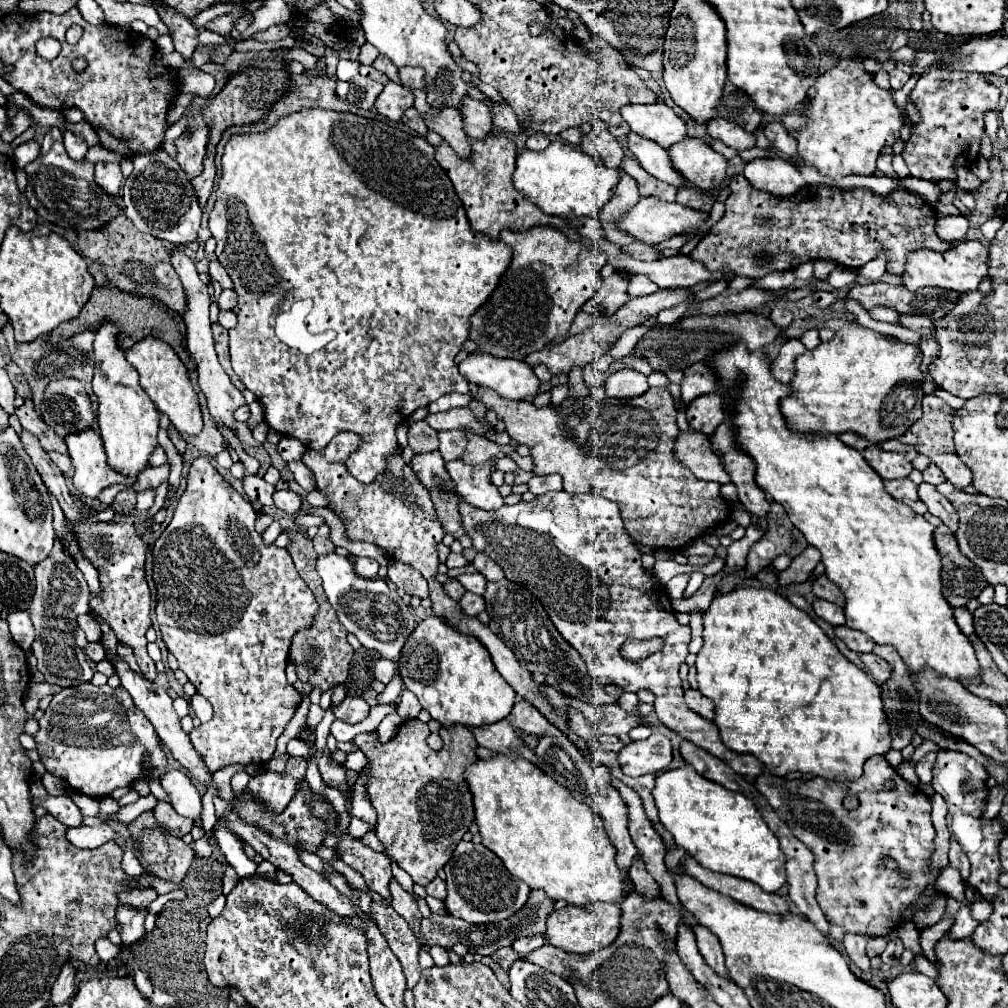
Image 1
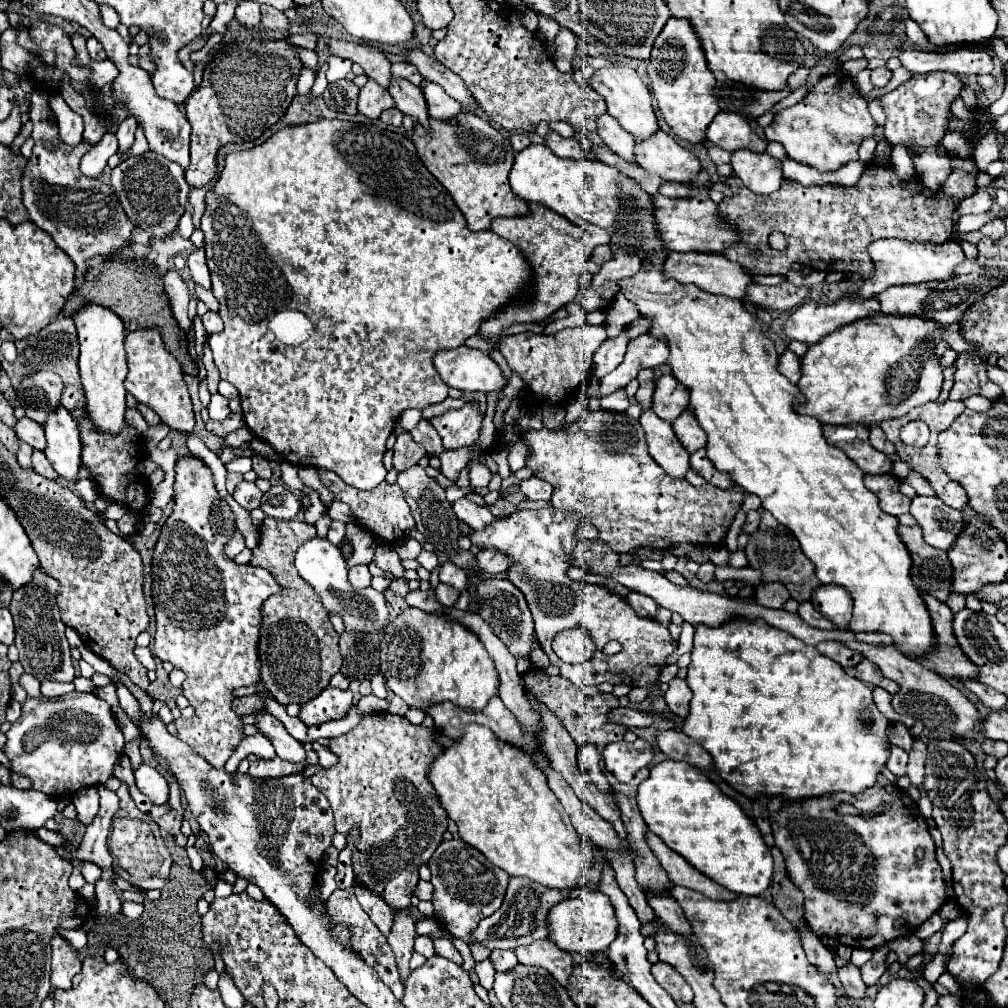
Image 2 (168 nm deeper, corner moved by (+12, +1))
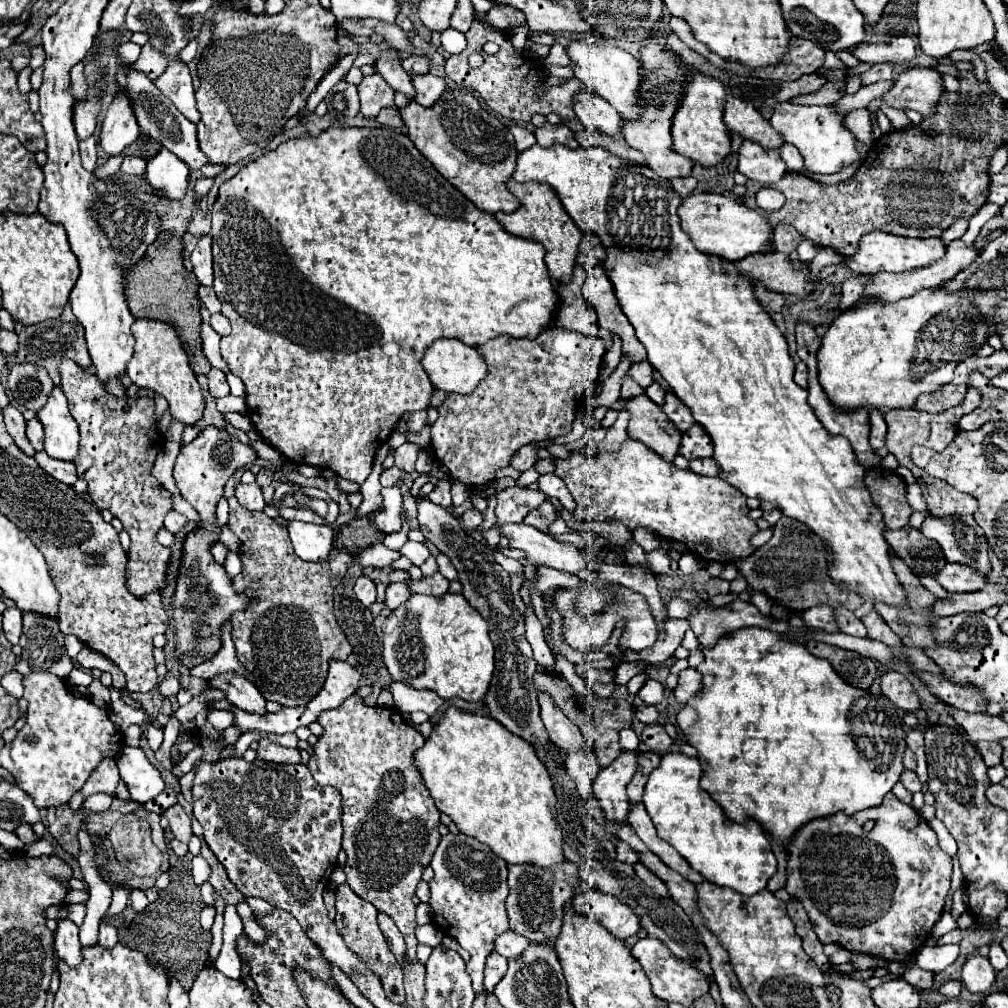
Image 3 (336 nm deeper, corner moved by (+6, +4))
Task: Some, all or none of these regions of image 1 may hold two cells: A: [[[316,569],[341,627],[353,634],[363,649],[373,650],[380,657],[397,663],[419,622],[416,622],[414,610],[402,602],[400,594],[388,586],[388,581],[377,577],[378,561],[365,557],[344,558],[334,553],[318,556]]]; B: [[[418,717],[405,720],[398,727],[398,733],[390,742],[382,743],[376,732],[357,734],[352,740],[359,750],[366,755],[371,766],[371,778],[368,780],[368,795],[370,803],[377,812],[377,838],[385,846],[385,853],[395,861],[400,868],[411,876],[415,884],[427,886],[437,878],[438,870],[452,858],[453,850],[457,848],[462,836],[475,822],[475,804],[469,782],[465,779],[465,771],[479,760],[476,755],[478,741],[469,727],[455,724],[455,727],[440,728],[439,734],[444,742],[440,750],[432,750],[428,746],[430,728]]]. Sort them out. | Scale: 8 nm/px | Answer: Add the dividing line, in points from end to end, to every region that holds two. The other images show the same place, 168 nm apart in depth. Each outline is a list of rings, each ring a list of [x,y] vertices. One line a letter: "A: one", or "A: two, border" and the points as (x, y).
A: two, border (352, 558), (352, 565), (357, 573), (363, 577), (376, 577)
B: one

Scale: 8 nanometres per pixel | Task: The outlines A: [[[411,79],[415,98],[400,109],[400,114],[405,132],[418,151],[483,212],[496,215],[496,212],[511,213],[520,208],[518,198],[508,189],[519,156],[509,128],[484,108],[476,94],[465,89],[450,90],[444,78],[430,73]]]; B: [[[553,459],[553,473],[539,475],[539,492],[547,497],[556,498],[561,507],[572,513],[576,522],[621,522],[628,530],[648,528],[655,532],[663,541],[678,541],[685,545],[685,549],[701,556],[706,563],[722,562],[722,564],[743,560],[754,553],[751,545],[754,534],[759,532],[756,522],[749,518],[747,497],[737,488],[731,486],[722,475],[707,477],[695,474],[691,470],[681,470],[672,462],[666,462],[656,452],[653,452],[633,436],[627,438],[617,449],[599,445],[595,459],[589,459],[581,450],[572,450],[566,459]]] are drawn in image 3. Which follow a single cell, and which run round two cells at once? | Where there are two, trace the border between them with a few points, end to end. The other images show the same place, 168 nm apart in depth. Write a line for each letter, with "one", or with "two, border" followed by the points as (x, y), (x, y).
A: two, border (448, 88), (432, 105), (425, 106), (414, 101)
B: two, border (553, 473), (564, 482), (573, 500), (572, 512)

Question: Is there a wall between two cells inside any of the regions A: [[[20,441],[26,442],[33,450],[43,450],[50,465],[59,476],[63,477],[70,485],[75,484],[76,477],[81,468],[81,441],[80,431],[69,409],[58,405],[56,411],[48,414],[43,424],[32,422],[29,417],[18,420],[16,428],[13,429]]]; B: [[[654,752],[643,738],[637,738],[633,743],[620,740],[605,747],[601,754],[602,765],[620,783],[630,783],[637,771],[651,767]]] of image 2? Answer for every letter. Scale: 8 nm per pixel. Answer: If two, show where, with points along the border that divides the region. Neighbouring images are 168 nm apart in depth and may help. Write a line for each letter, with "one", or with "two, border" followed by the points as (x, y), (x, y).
A: two, border (43, 424), (44, 437), (44, 449)
B: one

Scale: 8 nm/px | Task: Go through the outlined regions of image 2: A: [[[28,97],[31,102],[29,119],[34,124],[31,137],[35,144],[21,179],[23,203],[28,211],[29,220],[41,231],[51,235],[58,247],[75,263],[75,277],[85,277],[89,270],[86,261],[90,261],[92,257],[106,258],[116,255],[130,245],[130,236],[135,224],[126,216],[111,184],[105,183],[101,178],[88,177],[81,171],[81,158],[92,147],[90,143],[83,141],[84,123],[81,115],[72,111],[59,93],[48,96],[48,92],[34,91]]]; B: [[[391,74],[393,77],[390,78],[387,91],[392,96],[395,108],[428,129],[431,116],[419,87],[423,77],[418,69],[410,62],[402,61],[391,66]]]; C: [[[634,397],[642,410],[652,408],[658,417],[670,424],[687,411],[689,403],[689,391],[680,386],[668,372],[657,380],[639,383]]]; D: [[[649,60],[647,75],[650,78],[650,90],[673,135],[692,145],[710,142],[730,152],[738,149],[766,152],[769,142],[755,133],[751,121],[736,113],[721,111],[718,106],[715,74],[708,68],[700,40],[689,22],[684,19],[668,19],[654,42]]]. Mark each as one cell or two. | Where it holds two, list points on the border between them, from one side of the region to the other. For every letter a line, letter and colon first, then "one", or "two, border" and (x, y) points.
A: two, border (49, 96), (48, 105), (54, 116), (58, 135), (71, 145), (82, 141)
B: two, border (393, 77), (405, 78), (418, 86)
C: two, border (656, 380), (652, 388), (651, 407)
D: two, border (721, 111), (711, 120), (706, 128), (705, 137), (707, 141)

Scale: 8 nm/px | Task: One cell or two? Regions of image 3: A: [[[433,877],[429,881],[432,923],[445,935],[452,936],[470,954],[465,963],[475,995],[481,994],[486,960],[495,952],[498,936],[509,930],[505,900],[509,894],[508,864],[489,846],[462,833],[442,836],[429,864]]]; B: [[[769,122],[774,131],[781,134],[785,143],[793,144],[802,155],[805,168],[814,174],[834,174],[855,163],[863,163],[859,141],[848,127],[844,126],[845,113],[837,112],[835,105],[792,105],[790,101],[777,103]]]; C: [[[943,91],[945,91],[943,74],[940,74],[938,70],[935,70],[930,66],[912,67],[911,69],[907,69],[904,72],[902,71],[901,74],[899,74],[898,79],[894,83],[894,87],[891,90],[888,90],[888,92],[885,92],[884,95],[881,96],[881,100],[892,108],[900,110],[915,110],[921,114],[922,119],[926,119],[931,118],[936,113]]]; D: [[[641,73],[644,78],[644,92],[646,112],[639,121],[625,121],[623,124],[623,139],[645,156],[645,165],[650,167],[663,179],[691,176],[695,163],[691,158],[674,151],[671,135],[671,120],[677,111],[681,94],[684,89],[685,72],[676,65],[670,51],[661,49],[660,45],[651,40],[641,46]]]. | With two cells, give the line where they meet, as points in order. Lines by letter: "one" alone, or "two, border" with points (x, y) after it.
A: one
B: one
C: one
D: one

